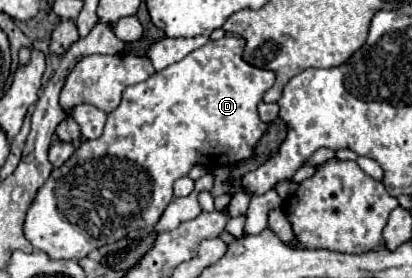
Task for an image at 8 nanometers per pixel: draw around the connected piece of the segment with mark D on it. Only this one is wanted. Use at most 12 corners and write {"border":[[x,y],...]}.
{"border":[[242,37],[126,87],[40,187],[34,249],[156,225],[194,165],[250,159],[274,71]]}

